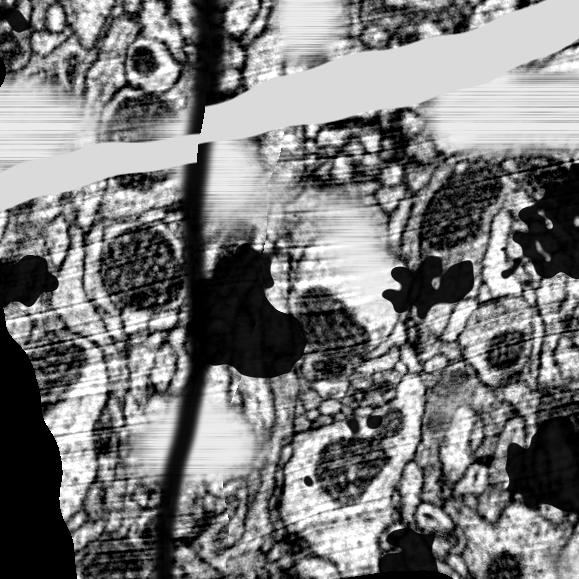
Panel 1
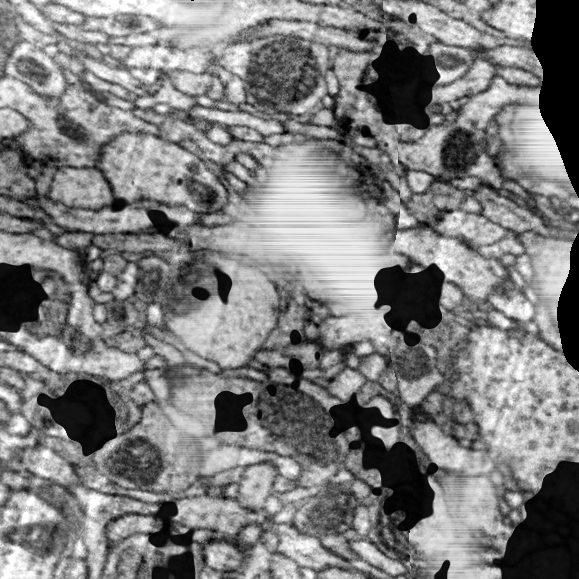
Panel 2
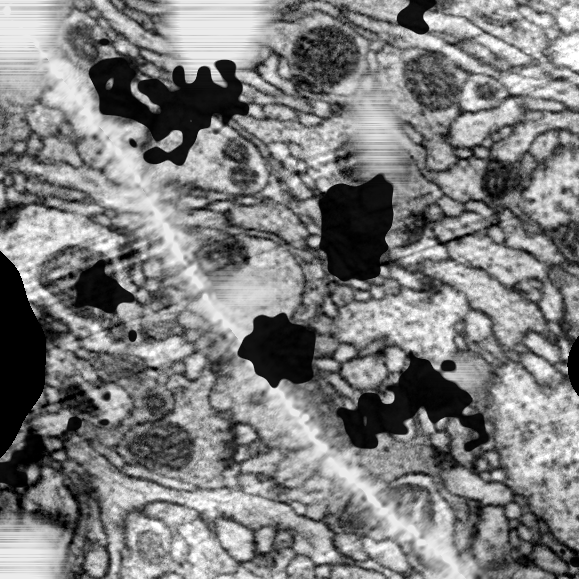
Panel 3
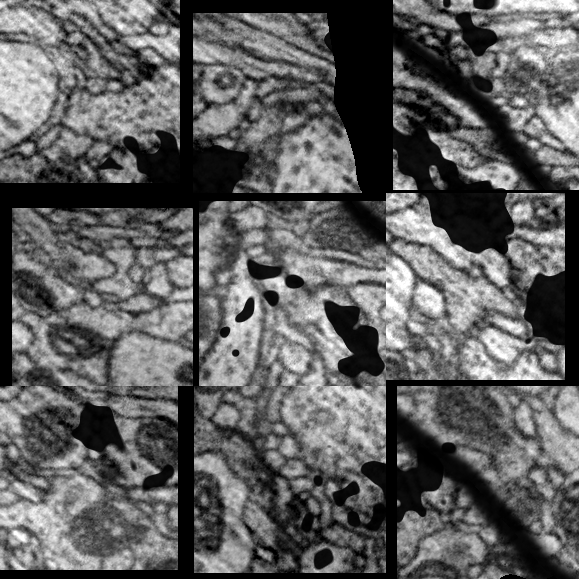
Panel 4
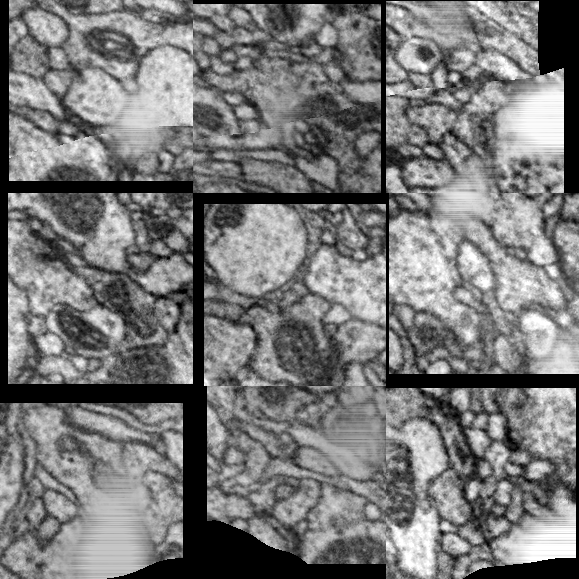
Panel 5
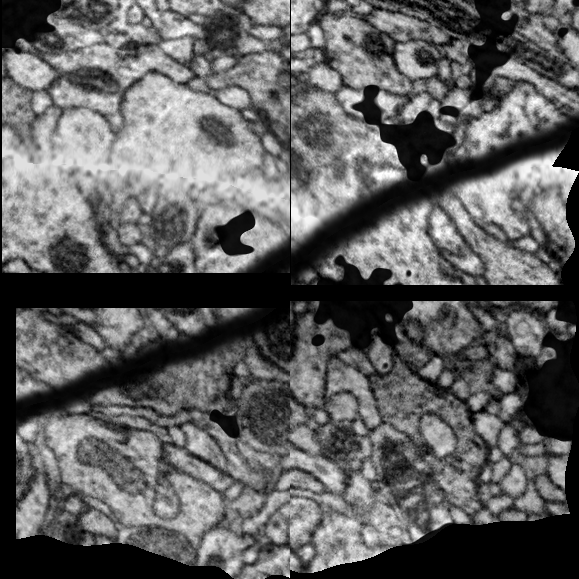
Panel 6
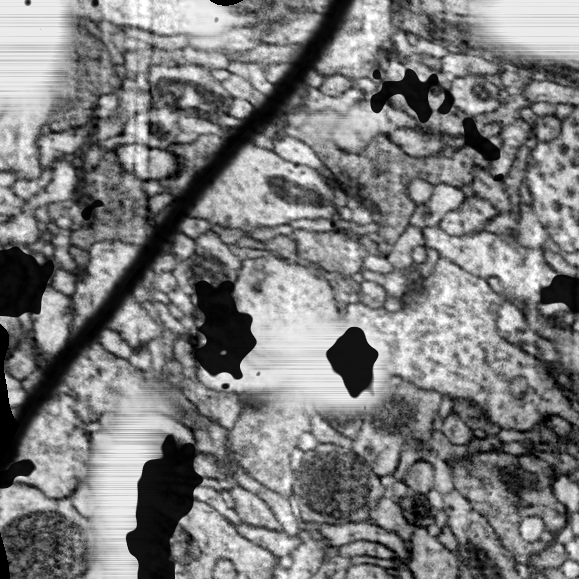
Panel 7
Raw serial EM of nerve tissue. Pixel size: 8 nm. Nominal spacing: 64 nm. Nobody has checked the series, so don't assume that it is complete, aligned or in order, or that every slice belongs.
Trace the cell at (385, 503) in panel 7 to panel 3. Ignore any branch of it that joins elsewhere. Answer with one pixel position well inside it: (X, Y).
(316, 484)

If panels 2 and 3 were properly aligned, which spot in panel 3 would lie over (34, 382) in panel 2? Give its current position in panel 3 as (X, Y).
(69, 361)

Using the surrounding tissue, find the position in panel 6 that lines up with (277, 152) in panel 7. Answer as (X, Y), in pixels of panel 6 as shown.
(216, 94)

